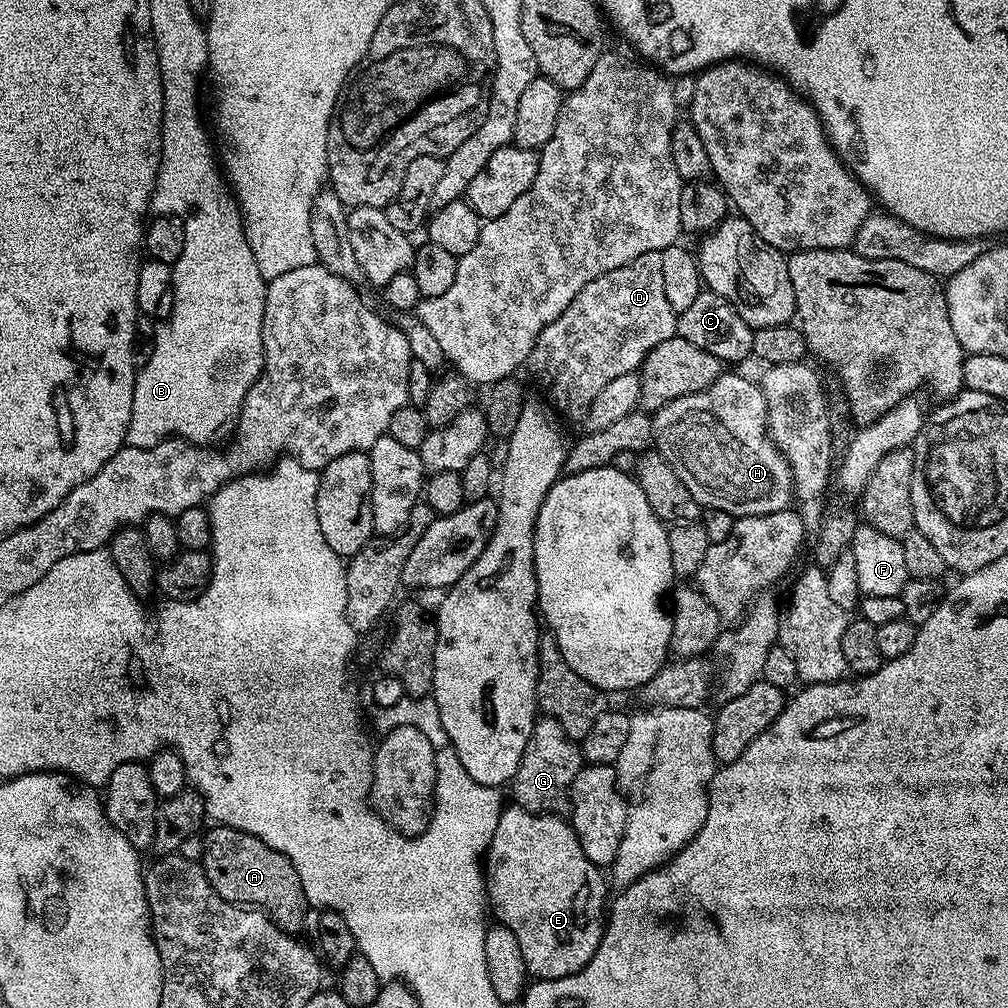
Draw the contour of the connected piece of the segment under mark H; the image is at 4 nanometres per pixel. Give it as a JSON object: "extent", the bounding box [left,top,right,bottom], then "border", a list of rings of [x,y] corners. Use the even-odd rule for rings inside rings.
{"extent":[652,374,794,518],"border":[[[721,374],[706,390],[674,398],[652,416],[655,451],[686,482],[704,508],[726,510],[733,518],[774,514],[794,500],[792,471],[768,436],[768,411],[759,383]]]}

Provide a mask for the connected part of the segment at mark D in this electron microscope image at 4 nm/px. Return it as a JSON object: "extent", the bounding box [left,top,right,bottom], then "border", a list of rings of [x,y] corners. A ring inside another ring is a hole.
{"extent":[527,251,677,421],"border":[[[646,251],[626,266],[607,271],[593,282],[587,283],[555,322],[547,324],[540,331],[534,350],[528,356],[527,369],[554,410],[556,408],[564,415],[577,419],[576,421],[582,420],[592,408],[594,398],[607,383],[626,373],[636,372],[654,346],[677,335],[677,315],[666,299],[662,256],[658,251]]]}

